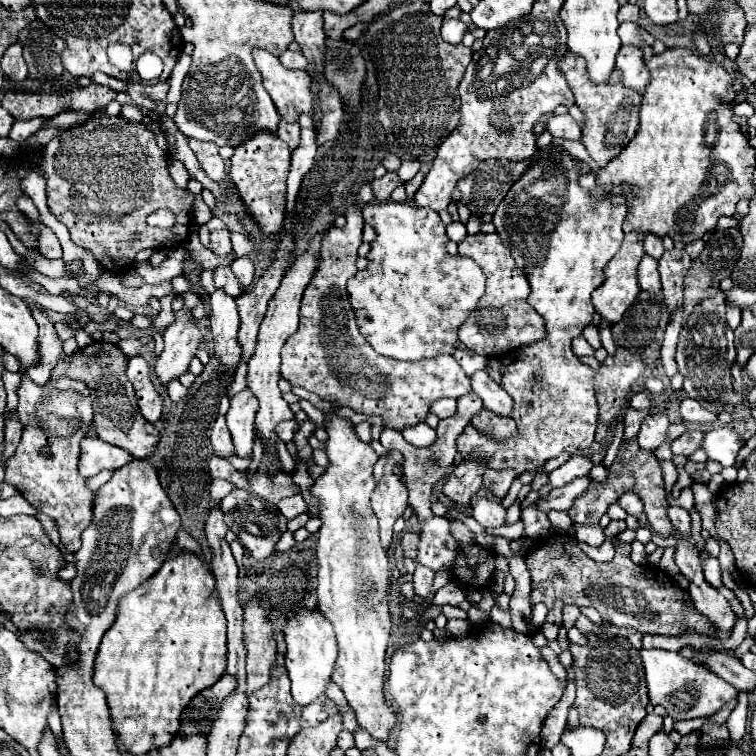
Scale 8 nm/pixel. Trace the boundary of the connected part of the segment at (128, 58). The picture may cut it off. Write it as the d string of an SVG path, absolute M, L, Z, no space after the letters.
M112 42L107 48L107 55L114 66L122 71L131 72L134 66L134 57L131 48L120 42Z

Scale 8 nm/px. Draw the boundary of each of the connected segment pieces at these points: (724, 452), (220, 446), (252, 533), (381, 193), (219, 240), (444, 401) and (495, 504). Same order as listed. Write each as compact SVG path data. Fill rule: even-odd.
M727 426L705 432L699 444L699 448L707 454L707 458L719 462L721 466L733 466L733 460L741 446L743 446L743 440Z
M217 416L211 430L210 440L215 456L227 458L236 455L231 434L227 432L227 426L225 426L225 416Z
M233 490L231 494L227 494L223 498L221 504L223 504L227 526L237 534L245 552L249 556L253 556L255 560L269 558L275 552L275 544L279 542L281 534L287 530L287 520L279 512L279 508L275 504L269 504L267 500L247 492L247 490Z
M387 172L383 178L375 178L375 180L371 182L373 192L375 192L375 200L387 200L389 194L391 194L397 186L401 186L401 184L403 184L403 182L401 182L401 178L399 178L399 172Z
M221 228L221 230L211 232L211 250L219 256L225 256L233 251L229 228Z
M441 398L441 400L433 402L433 406L431 406L431 412L437 418L449 418L455 414L455 410L457 410L457 402L453 398Z
M477 494L471 502L471 512L483 528L497 528L505 524L505 508L497 498Z

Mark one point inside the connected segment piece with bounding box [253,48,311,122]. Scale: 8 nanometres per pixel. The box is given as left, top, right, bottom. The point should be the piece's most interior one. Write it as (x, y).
(289, 89)

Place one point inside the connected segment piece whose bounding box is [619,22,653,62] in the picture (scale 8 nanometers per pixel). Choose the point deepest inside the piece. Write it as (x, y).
(630, 32)

